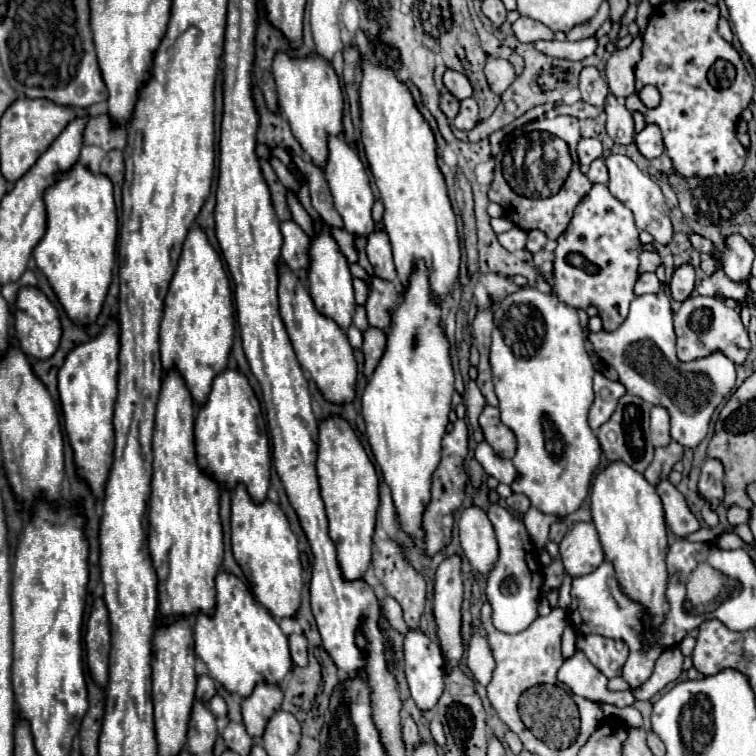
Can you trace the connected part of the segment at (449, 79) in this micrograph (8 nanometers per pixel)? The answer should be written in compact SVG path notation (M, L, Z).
M446 70L446 74L444 74L444 86L446 86L458 100L464 100L464 98L470 98L470 96L472 96L470 80L468 80L464 74L460 74L460 72Z

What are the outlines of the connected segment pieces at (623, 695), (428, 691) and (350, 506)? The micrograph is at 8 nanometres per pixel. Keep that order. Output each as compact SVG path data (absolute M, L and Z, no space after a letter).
M576 652L570 660L562 664L562 668L558 670L558 680L564 682L576 696L588 698L592 702L632 706L636 700L632 690L612 692L608 688L608 678L598 668L594 668L582 652Z
M420 628L404 636L404 672L418 708L434 708L444 692L444 658L440 646Z
M330 416L320 422L316 470L322 500L326 504L330 538L336 544L342 574L346 580L362 578L370 564L372 534L378 510L378 476L352 426L340 416Z

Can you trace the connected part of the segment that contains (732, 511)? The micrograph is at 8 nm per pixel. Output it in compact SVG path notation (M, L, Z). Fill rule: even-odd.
M732 506L732 508L728 508L726 515L729 524L733 527L747 523L748 518L750 518L750 512L744 510L744 508L740 508L740 506Z

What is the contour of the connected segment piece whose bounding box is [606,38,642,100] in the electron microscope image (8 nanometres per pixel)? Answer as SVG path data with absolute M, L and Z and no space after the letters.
M636 38L628 48L614 52L606 64L606 80L608 80L610 92L620 100L636 92L634 88L636 56L632 54L632 50L640 50L640 48L642 48L642 40Z

